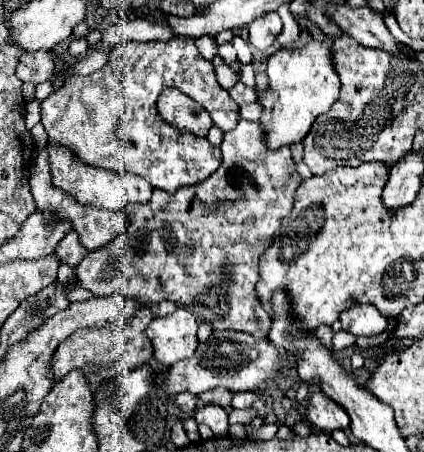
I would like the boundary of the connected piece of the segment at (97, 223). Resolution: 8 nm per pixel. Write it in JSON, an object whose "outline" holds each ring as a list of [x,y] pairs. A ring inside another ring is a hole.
{"outline":[[[35,148],[35,158],[31,158],[29,184],[31,184],[31,194],[37,202],[37,208],[41,208],[47,214],[47,218],[49,218],[49,214],[55,214],[59,218],[71,220],[73,230],[79,234],[79,238],[81,238],[83,246],[87,246],[87,250],[97,250],[97,248],[105,246],[109,240],[113,240],[117,234],[121,234],[127,226],[127,218],[123,216],[123,212],[111,212],[111,210],[101,210],[101,208],[89,206],[89,204],[81,204],[81,202],[75,200],[75,196],[71,196],[67,192],[61,192],[61,190],[55,190],[51,186],[51,174],[49,174],[49,166],[47,166],[45,148],[43,150]]]}

